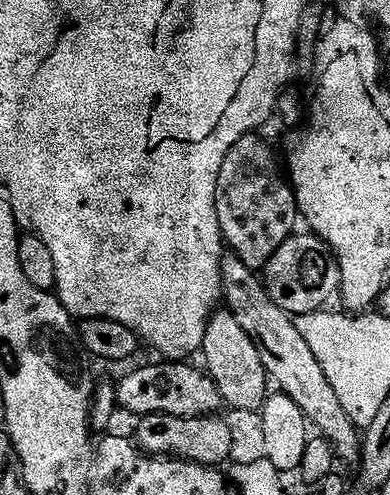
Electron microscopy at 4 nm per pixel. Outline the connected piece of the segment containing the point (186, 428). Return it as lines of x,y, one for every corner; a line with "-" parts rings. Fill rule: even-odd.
152,415
144,417
140,421
138,428
137,428
137,436
135,435
135,443
138,448
141,449
142,452
145,453
147,456
151,456
154,458
176,458
178,460
190,460
193,464
208,464
210,466
221,466
221,463
228,461
232,454
232,430
229,428
228,423
224,419
219,419
216,415
210,416
201,416
201,417
171,417
165,415

